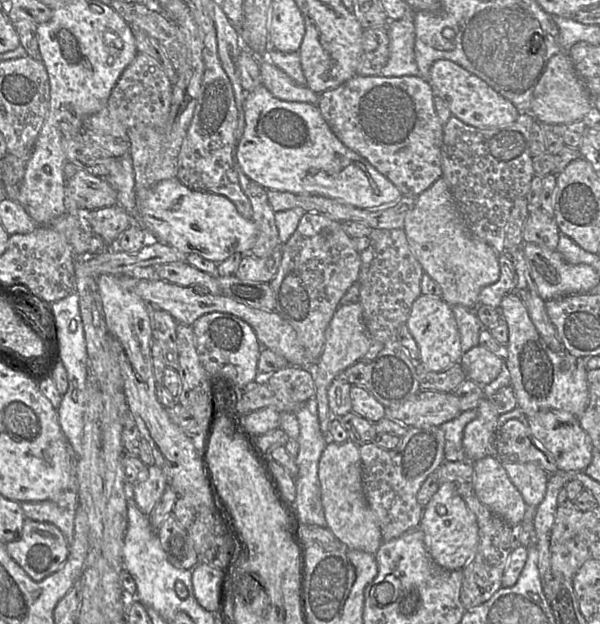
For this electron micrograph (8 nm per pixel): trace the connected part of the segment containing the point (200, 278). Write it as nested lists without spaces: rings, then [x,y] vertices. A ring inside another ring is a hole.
[[[185,261],[160,264],[155,266],[158,279],[181,286],[202,286],[213,295],[222,295],[216,280],[206,273],[189,265]]]

